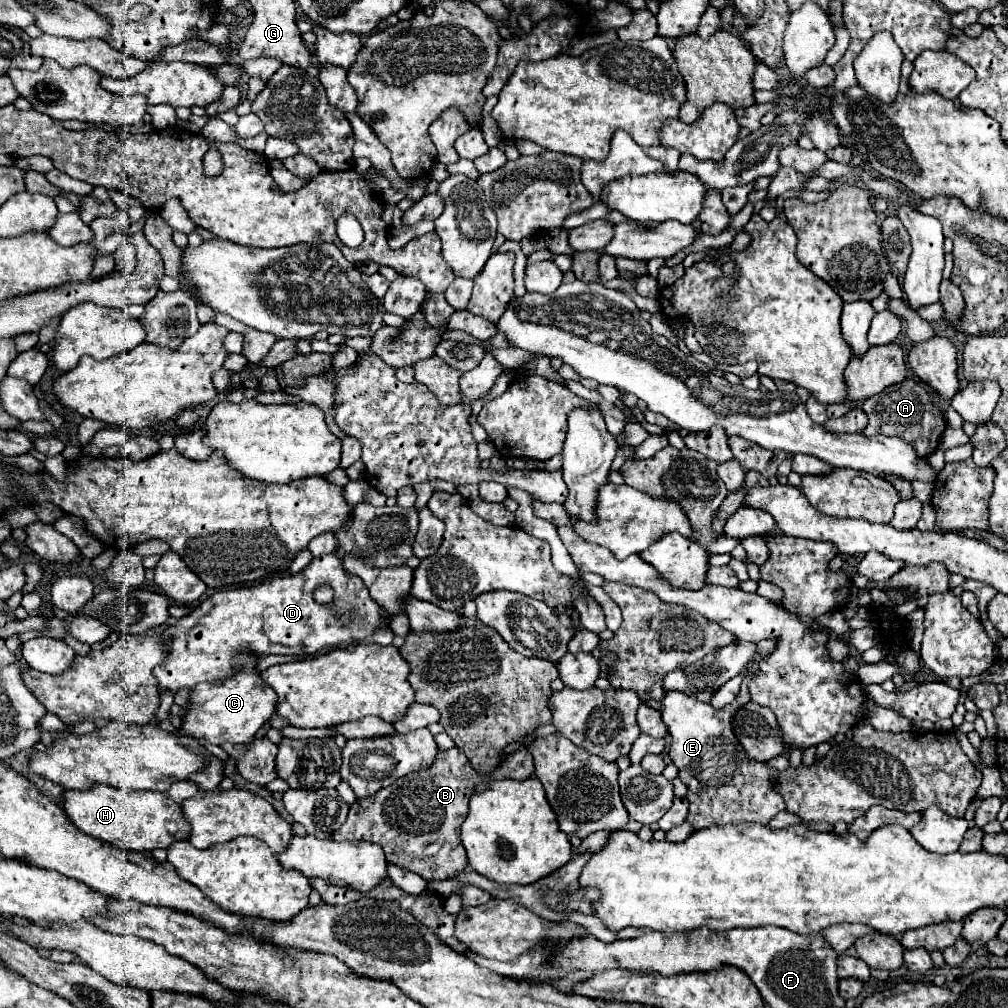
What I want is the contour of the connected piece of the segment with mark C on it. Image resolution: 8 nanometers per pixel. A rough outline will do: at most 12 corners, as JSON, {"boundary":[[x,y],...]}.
{"boundary":[[254,654],[196,686],[182,728],[210,744],[250,744],[276,714]]}

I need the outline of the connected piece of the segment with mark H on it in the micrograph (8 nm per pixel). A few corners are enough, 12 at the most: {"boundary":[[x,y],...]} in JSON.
{"boundary":[[64,792],[84,834],[136,852],[190,838],[166,792]]}

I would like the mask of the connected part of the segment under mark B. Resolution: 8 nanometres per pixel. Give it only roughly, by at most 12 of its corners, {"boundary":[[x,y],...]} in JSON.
{"boundary":[[438,750],[350,806],[336,842],[374,842],[426,882],[468,866],[460,826],[482,782],[526,780],[512,752],[488,776]]}

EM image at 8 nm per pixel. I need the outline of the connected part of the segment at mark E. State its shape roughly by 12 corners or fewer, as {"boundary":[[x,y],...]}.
{"boundary":[[662,698],[670,758],[696,828],[768,824],[778,772],[750,762],[714,708]]}

